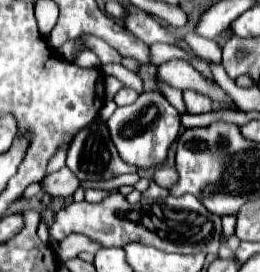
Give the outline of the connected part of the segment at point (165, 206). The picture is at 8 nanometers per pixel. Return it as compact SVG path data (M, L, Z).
M110 193L104 201L100 203L88 203L88 201L82 201L82 203L70 203L68 207L60 209L56 215L54 215L54 223L50 225L50 237L56 239L56 241L62 241L64 237L68 237L70 233L82 233L82 235L88 235L92 237L94 241L102 243L104 247L124 247L128 243L142 243L142 245L152 245L160 251L166 251L166 253L208 253L208 255L216 255L218 253L218 247L220 247L220 241L222 241L222 223L220 223L220 217L210 213L196 197L192 195L182 195L182 197L172 197L168 195L166 199L150 199L150 197L144 197L140 199L140 203L136 205L130 205L126 201L126 197L122 197L120 193Z

